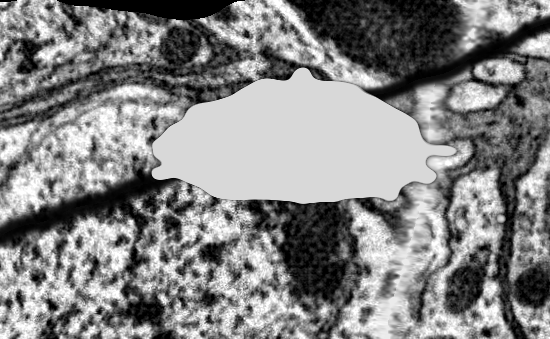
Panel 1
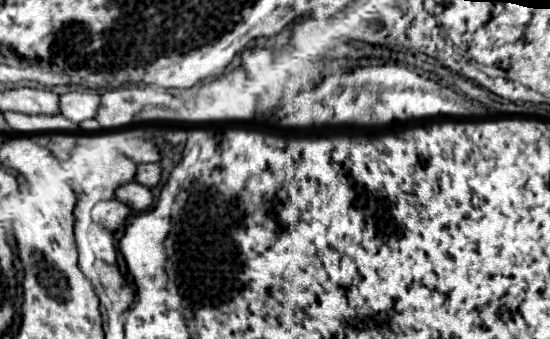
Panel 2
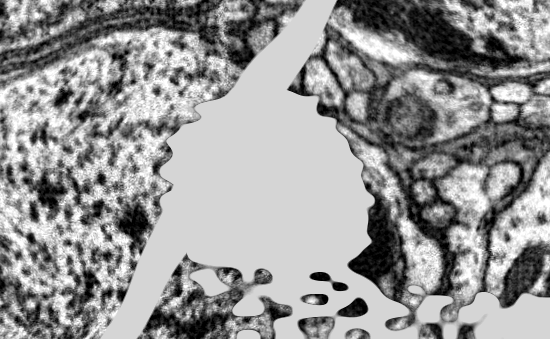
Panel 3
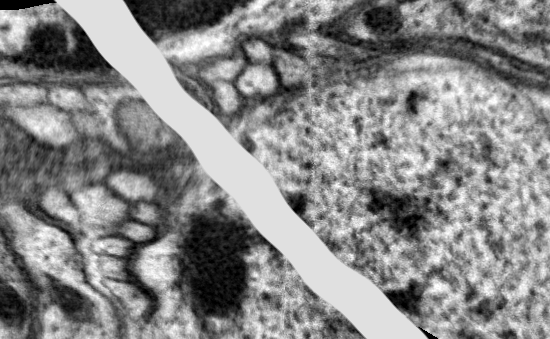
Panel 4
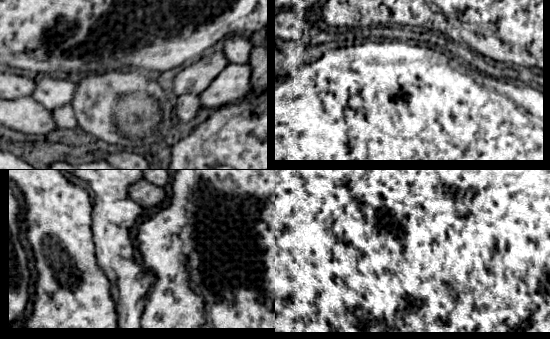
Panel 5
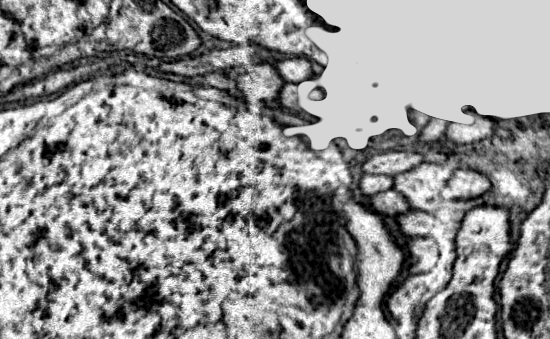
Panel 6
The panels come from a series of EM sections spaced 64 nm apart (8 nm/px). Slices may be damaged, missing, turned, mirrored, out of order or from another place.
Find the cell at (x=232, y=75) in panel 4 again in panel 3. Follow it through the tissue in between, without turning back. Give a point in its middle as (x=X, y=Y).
(x=350, y=71)

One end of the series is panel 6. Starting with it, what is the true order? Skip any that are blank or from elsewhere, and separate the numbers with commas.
6, 1, 4, 2, 5, 3

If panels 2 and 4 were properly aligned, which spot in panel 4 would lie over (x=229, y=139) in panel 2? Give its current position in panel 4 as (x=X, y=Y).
(x=256, y=147)

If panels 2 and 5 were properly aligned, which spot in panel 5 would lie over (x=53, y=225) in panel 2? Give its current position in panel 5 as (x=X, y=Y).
(x=75, y=229)

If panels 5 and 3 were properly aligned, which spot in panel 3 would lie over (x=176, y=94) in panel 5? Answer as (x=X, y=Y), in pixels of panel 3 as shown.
(x=363, y=94)

